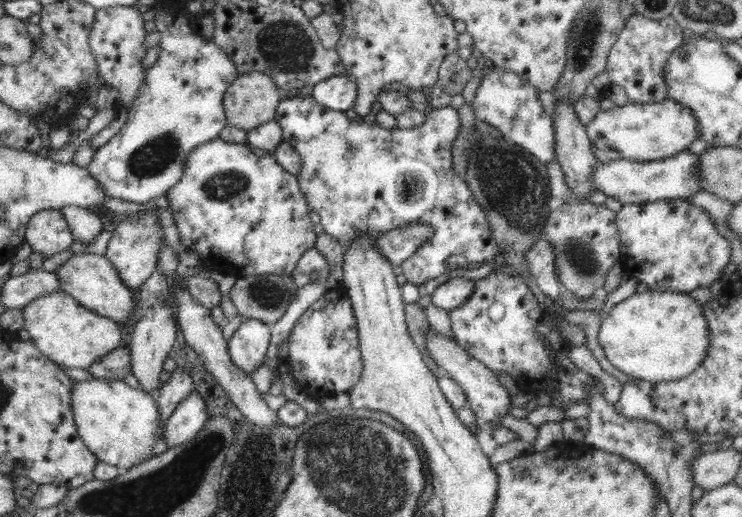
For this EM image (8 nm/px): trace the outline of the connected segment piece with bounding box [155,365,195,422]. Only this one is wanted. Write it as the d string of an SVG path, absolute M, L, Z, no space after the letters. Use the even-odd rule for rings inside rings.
M182 365L172 372L170 380L162 384L160 388L159 391L156 391L155 398L164 422L172 415L176 406L195 390L191 372L185 372Z

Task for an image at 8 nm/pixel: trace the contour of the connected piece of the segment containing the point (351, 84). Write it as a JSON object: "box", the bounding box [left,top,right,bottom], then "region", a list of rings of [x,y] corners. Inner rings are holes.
{"box":[312,75,358,112],"region":[[[332,75],[312,88],[312,98],[332,110],[345,112],[354,106],[354,100],[358,96],[358,85],[356,80],[350,79],[348,75]]]}

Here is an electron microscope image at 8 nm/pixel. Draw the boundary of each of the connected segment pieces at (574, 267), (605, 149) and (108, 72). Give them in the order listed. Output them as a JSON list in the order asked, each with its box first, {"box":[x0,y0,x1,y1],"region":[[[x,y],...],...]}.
[{"box":[539,202,619,300],"region":[[[565,202],[548,214],[539,240],[550,241],[556,255],[555,273],[565,289],[574,293],[578,300],[588,300],[602,294],[606,275],[617,261],[619,252],[616,213],[606,205]]]},{"box":[585,98,698,163],"region":[[[665,98],[659,103],[628,102],[607,111],[600,109],[585,129],[598,162],[609,163],[618,159],[649,161],[674,156],[698,139],[698,126],[690,107]]]},{"box":[90,6,147,110],"region":[[[110,6],[96,10],[94,27],[90,34],[90,51],[98,61],[98,75],[102,76],[102,87],[116,87],[121,100],[114,106],[116,110],[132,108],[132,101],[138,95],[138,89],[146,81],[146,69],[142,67],[142,59],[146,55],[143,41],[147,32],[144,28],[142,14],[136,7]]]}]

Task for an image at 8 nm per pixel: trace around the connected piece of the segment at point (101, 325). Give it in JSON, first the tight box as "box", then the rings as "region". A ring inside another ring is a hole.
{"box":[22,290,122,370],"region":[[[62,290],[38,296],[26,304],[22,311],[24,329],[29,332],[34,345],[44,356],[62,367],[86,370],[122,344],[122,332],[118,323],[92,312]]]}

